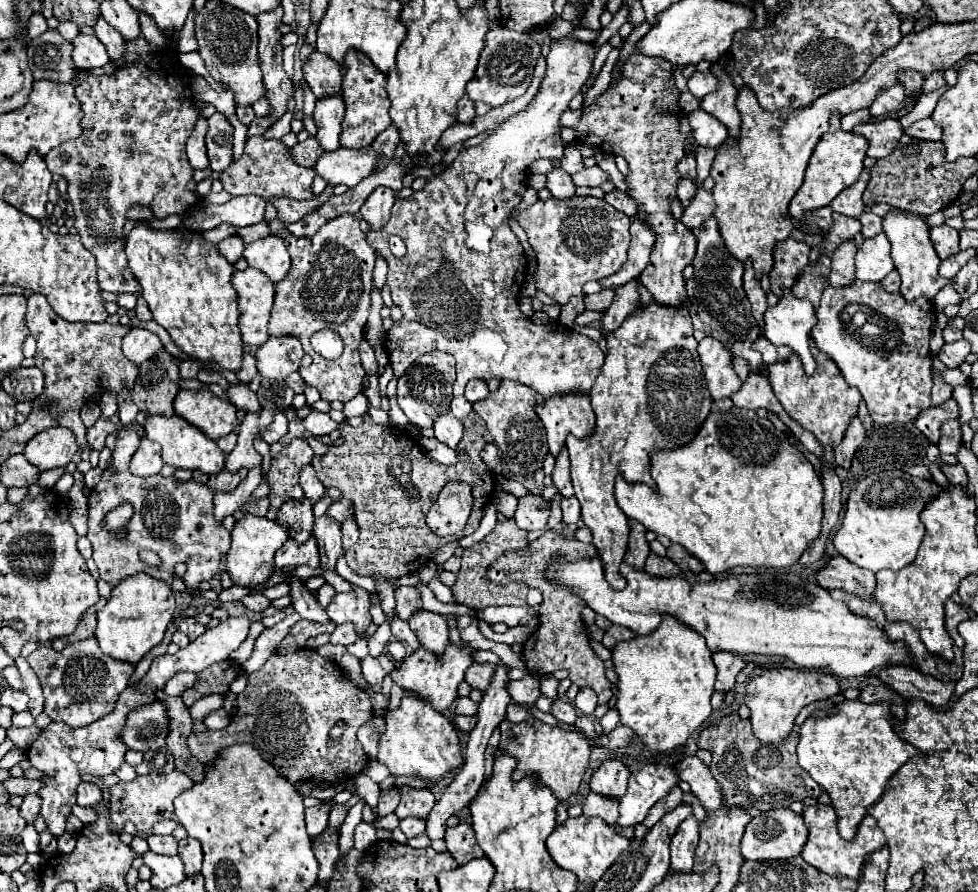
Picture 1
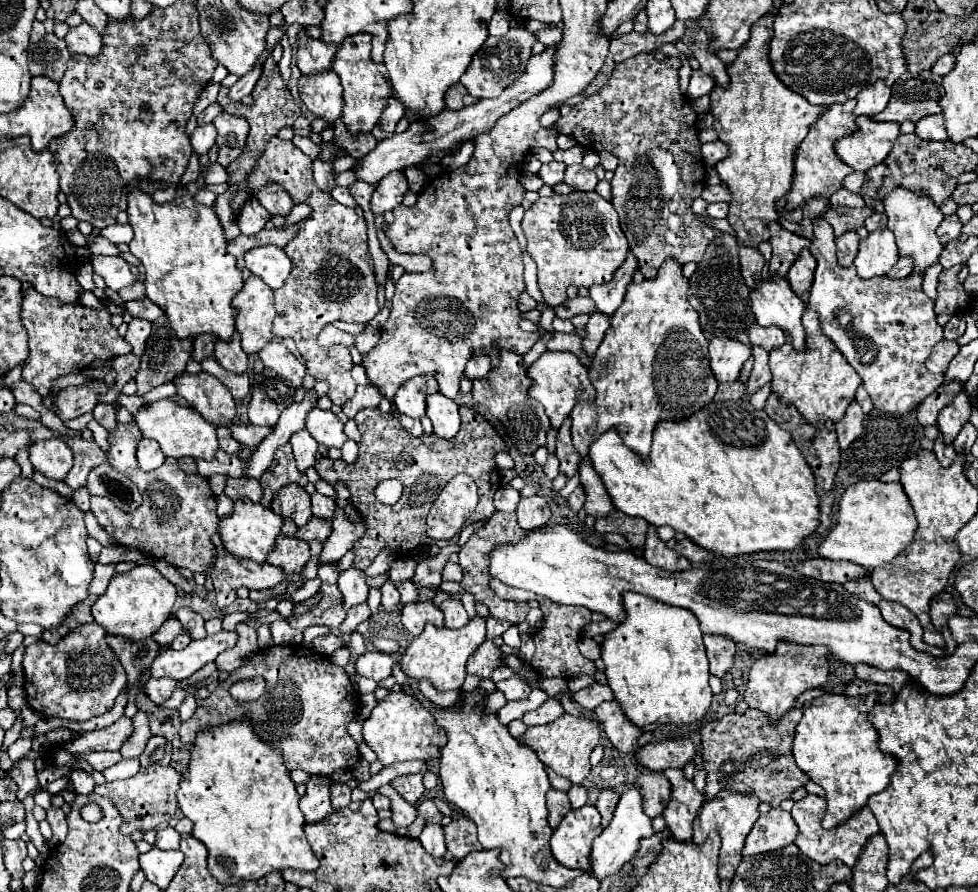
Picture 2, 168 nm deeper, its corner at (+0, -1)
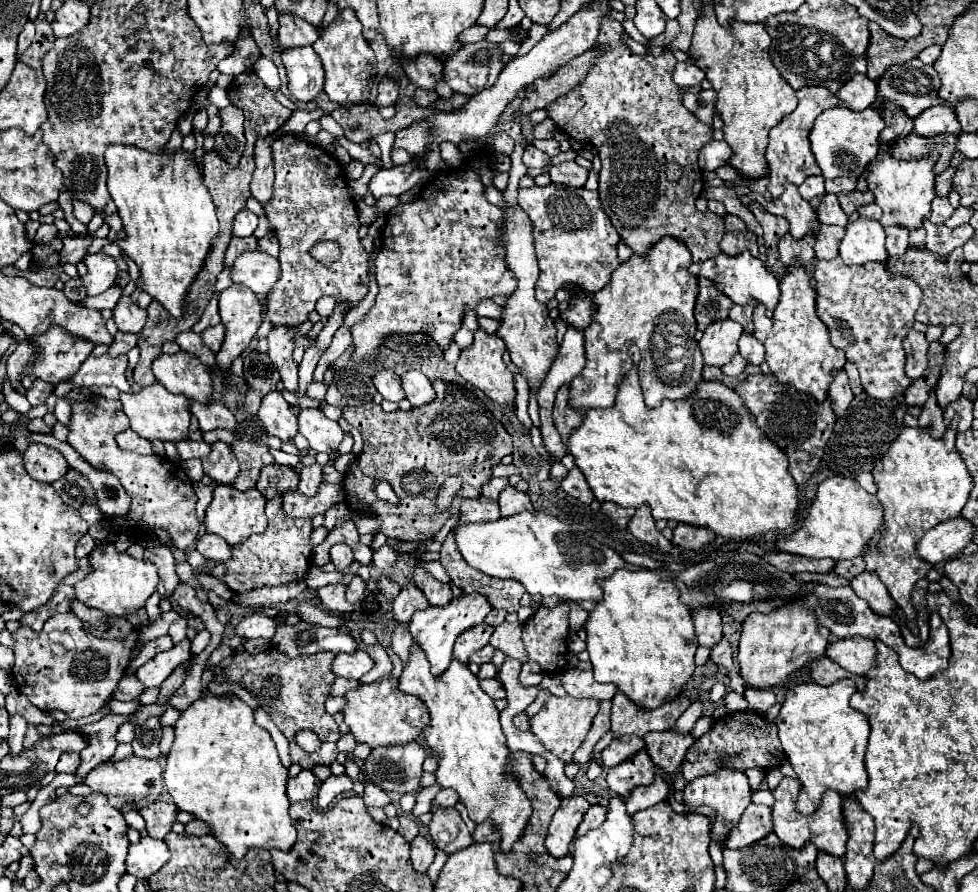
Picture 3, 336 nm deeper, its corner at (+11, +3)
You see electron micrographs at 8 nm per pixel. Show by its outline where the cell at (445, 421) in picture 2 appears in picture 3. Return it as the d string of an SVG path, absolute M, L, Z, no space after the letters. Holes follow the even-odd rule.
M419 370L407 372L401 380L403 380L405 398L411 402L411 406L419 408L419 406L431 404L435 400L435 390L433 390L431 382L423 376L423 372L419 372Z

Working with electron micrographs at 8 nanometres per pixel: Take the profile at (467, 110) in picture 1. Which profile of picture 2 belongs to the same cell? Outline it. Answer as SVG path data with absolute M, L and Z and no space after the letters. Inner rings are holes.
M458 82L458 84L452 84L452 88L448 88L448 92L446 92L446 96L444 96L444 102L446 102L446 106L450 108L450 110L458 110L458 108L462 108L464 104L462 104L462 98L466 96L466 88Z

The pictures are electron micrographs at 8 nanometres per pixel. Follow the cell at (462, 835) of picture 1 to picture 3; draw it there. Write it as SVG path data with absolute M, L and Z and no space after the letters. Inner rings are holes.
M433 808L431 812L433 820L429 822L429 834L435 842L435 848L453 854L473 844L473 838L455 808Z

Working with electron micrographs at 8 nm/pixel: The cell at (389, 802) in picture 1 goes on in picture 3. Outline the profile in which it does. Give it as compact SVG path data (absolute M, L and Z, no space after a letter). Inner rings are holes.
M367 784L365 786L365 794L363 794L363 802L365 802L365 806L379 806L379 808L383 808L385 804L391 802L391 798L381 788L377 788L373 784Z

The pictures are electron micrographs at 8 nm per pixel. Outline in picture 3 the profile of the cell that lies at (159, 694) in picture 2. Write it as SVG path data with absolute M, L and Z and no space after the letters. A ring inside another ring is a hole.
M135 674L123 676L123 680L117 684L117 688L113 692L113 698L117 698L117 700L133 700L133 698L139 698L143 690L145 690L145 684L141 684Z

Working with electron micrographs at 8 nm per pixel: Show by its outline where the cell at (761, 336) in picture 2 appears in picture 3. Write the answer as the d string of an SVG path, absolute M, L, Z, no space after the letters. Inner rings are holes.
M747 304L747 308L735 306L735 308L731 308L731 316L729 318L739 322L745 332L753 334L753 310L755 310L755 304Z

